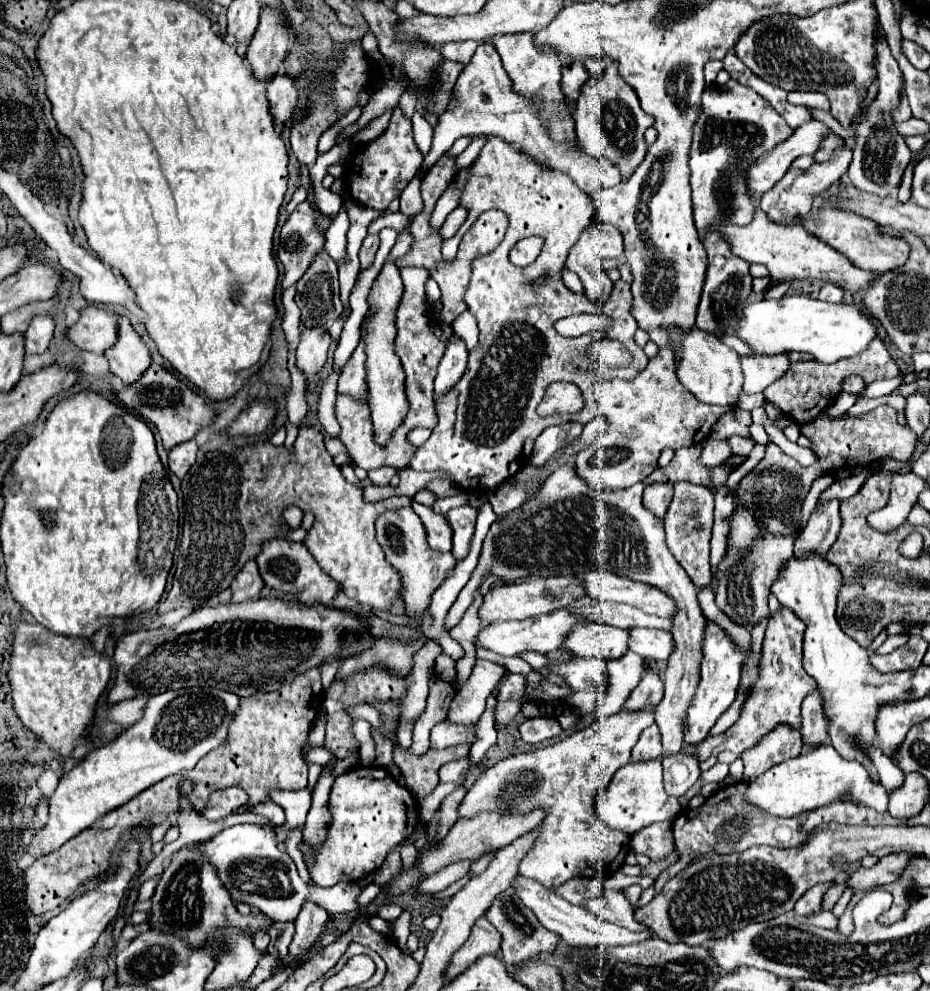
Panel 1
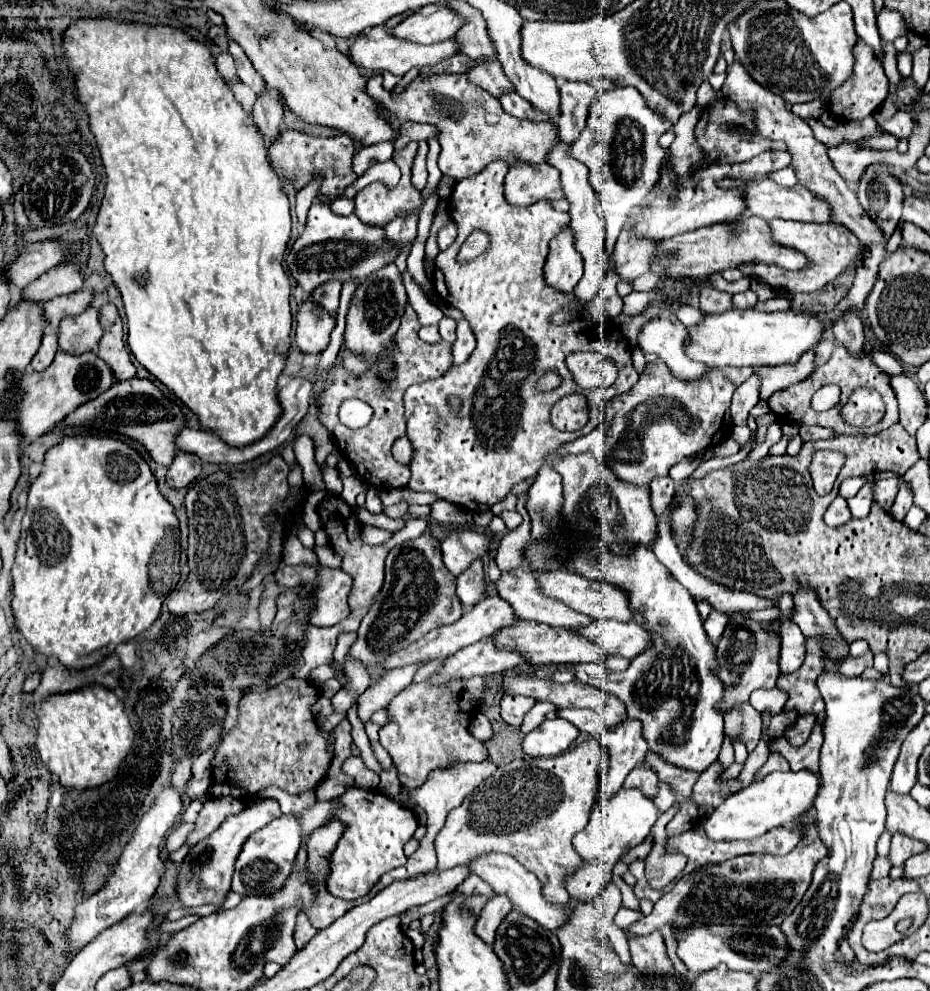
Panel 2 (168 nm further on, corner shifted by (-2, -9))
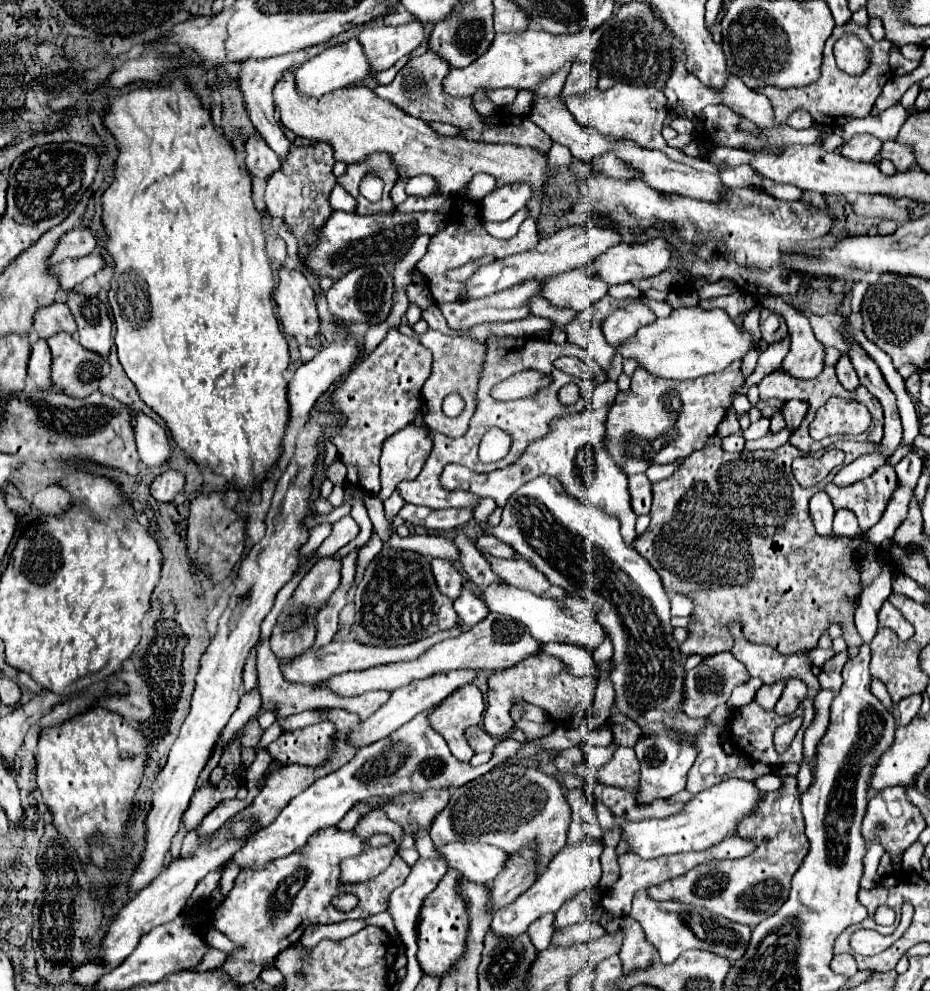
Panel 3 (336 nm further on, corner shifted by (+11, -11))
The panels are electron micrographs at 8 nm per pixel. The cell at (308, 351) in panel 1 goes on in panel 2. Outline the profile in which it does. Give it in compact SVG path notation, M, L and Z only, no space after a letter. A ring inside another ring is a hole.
M306 298L296 314L296 344L302 352L320 352L330 342L330 332L336 326L336 316L328 314Z

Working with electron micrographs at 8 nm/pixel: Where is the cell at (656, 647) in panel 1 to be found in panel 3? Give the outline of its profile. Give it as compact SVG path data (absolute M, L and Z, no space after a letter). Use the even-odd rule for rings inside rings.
M505 584L505 586L487 588L481 598L493 612L511 616L519 620L521 624L525 624L531 630L531 634L541 642L565 642L565 644L573 644L591 652L607 638L603 626L597 622L595 610L587 606L587 602L579 596L569 596L567 600L563 600L563 604L555 604L555 600L531 596L523 590L517 590ZM561 606L565 606L565 610L561 610Z

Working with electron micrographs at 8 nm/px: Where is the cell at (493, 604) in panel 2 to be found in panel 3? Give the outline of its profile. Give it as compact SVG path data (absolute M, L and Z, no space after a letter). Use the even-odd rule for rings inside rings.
M459 622L457 626L443 630L443 632L435 632L429 638L417 640L413 644L405 644L405 646L395 646L395 648L375 648L375 646L363 646L355 640L333 640L331 644L323 646L321 650L309 650L305 656L299 656L297 660L293 660L293 664L283 666L283 676L291 682L301 682L301 684L317 684L323 680L329 680L335 674L343 674L343 672L351 672L351 670L365 670L365 668L373 668L373 666L381 666L381 664L393 664L393 662L409 662L419 658L423 652L427 652L431 646L435 646L437 642L443 642L447 638L455 638L465 630L465 626Z

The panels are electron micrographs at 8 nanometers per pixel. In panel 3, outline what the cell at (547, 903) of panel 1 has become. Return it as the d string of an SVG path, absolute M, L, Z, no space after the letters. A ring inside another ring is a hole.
M453 842L441 846L439 852L447 858L451 868L457 868L463 874L463 878L483 886L491 884L507 862L507 854L489 844Z

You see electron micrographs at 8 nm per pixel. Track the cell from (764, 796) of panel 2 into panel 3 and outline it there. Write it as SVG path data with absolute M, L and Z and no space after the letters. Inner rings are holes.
M731 778L693 796L685 804L683 812L675 816L663 820L641 820L641 822L623 824L623 834L627 836L631 850L637 852L639 856L645 856L645 860L663 854L705 850L719 844L719 840L735 836L741 820L751 816L761 800L763 800L763 792L753 782Z

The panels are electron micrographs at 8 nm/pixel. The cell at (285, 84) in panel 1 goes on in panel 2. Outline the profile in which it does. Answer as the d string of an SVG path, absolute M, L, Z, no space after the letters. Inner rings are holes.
M282 130L282 136L268 148L270 164L278 170L278 174L284 180L290 180L292 186L302 190L312 178L322 178L322 184L318 188L318 198L324 204L332 204L338 196L344 194L344 190L358 178L352 170L352 156L354 156L354 142L348 134L332 136L332 138L312 138L304 132L296 130Z

